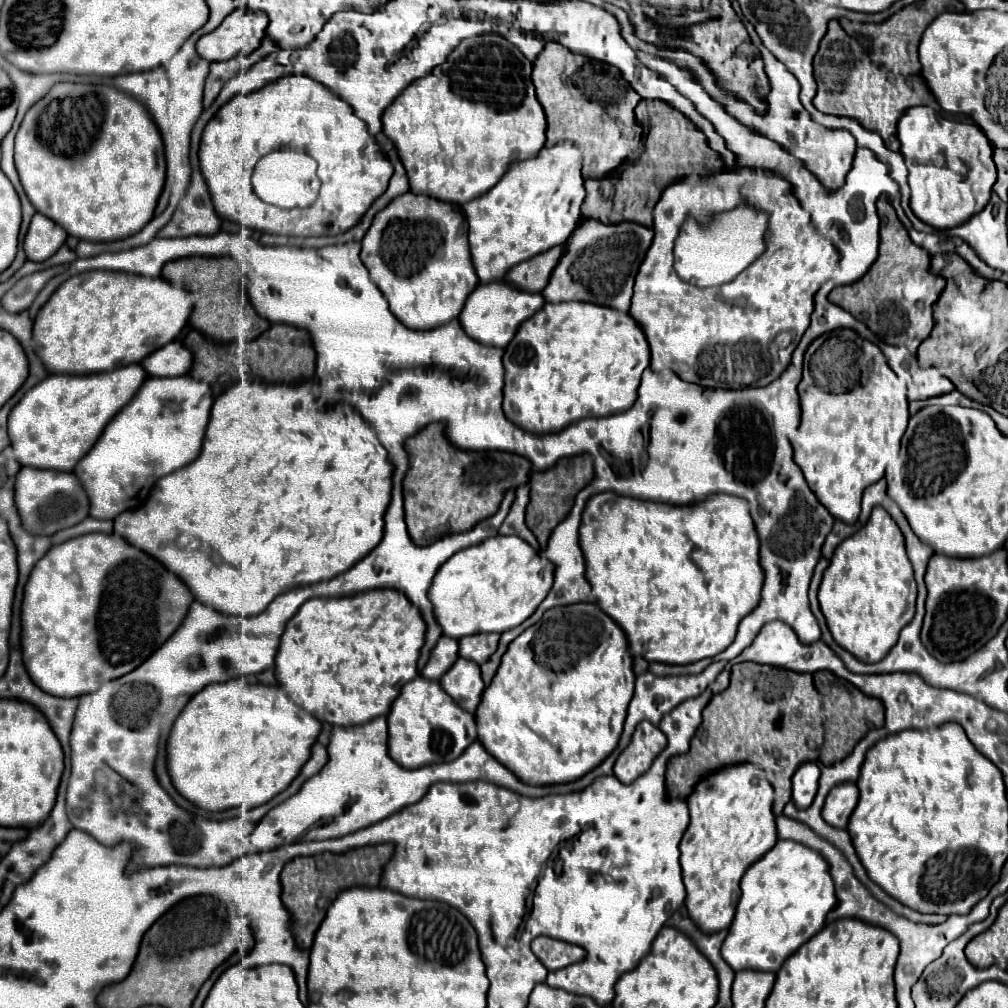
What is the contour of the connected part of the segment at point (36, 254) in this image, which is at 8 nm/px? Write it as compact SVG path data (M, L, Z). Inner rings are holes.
M36 213L24 239L26 257L30 261L46 261L64 245L66 237L66 231L58 223L42 213Z

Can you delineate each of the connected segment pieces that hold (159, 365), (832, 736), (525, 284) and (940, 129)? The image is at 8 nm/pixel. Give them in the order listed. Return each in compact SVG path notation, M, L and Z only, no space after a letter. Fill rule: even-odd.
M172 341L164 345L160 351L154 351L144 359L142 367L152 377L176 377L186 375L192 365L192 353L180 341Z
M832 671L814 673L814 683L816 683L816 689L822 695L824 715L826 715L826 723L824 723L826 735L824 735L824 745L822 745L822 753L820 753L820 763L834 765L834 763L842 761L844 757L848 757L852 753L854 745L870 729L878 729L878 727L884 725L884 705L882 705L880 699L864 695L852 683L848 683L844 679L838 679Z
M562 243L560 247L552 247L552 251L544 251L536 257L532 257L528 263L520 263L520 267L512 267L512 271L508 271L506 279L514 285L520 287L524 291L532 291L538 293L548 285L548 279L554 271L554 267L558 265L560 257L564 255L566 243Z
M918 105L910 107L898 121L898 139L902 143L900 151L904 153L910 171L908 175L908 183L912 189L910 207L918 219L936 229L950 229L964 223L964 219L976 215L976 211L984 209L984 203L988 203L990 199L992 185L996 183L996 165L992 161L990 141L986 139L978 125L952 121L946 119L942 113L936 113L932 107Z

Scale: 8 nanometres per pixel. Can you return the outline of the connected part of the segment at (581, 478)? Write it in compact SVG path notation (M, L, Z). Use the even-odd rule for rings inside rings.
M588 453L560 459L548 471L542 471L542 473L538 471L532 475L532 479L530 479L530 485L532 485L530 487L530 505L528 505L528 513L526 513L526 523L532 529L532 533L538 537L540 549L544 549L548 545L548 539L550 539L550 533L554 531L554 527L570 513L578 491L584 489L592 479L594 479L594 459Z

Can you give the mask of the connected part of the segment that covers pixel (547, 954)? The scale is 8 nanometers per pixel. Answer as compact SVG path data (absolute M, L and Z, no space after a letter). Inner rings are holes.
M538 937L532 941L532 951L538 955L538 959L544 963L548 971L562 969L566 965L578 963L586 957L586 951L580 945L572 945L560 939L552 937Z

